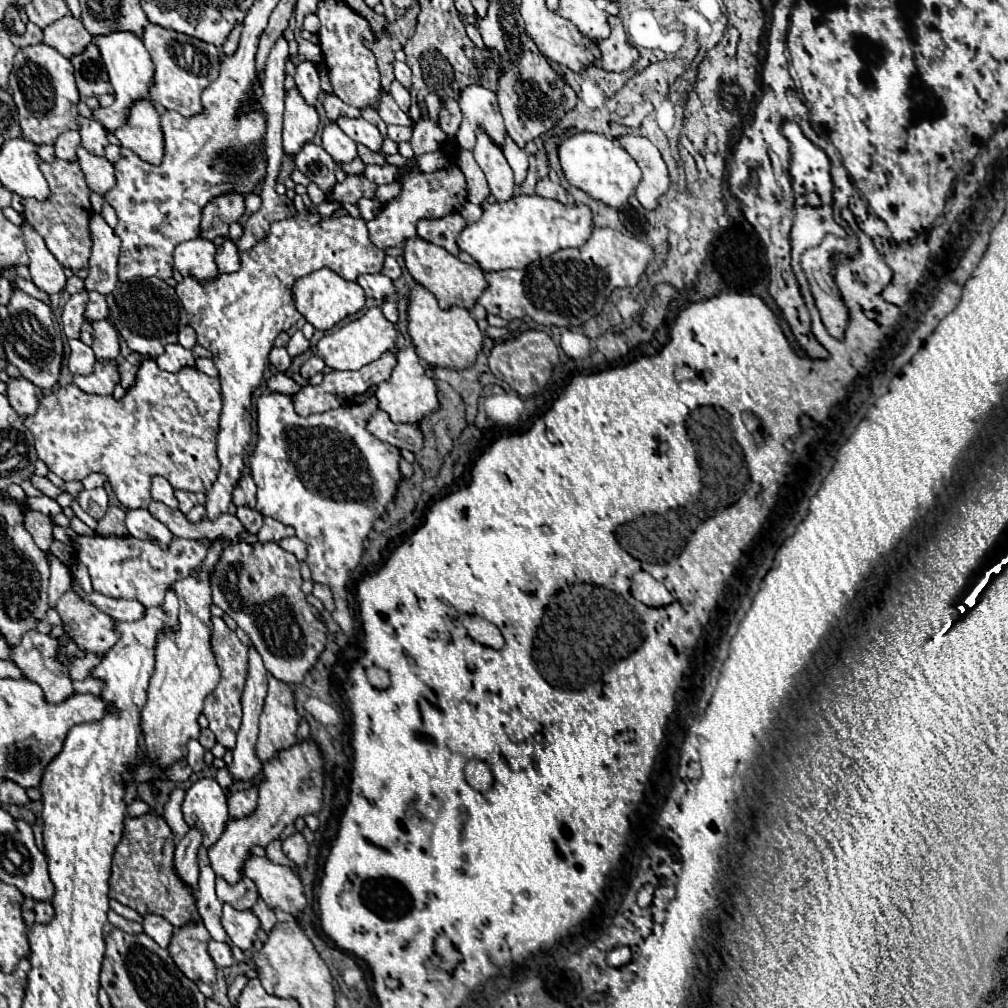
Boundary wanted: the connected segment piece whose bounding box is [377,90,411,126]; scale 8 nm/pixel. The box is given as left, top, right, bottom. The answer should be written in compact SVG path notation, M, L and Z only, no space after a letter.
M385 90L379 92L379 116L385 124L401 124L401 126L411 126L409 118L401 112L401 108L395 104L393 96Z

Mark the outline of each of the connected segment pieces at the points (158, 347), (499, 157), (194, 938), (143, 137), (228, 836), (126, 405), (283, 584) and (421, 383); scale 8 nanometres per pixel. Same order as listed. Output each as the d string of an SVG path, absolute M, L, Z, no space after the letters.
M135 278L131 282L119 284L113 290L115 304L111 306L111 322L127 342L127 346L141 356L159 356L165 344L177 342L179 324L187 324L187 316L175 288L167 286L159 278Z
M477 128L477 146L473 150L475 162L479 168L485 172L491 194L499 200L505 202L513 196L513 170L507 164L501 148L487 136L483 128Z
M191 922L175 930L169 942L169 954L177 968L191 980L215 982L215 964L207 954L207 942L211 940L203 922Z
M147 98L135 100L129 108L127 120L115 130L121 146L133 150L137 156L151 164L159 164L163 158L163 132L159 124L159 112Z
M301 742L301 744L293 744L289 750L283 750L277 760L263 764L263 772L265 772L265 782L259 788L259 804L257 810L243 818L243 820L229 820L223 836L209 848L209 862L211 868L215 872L215 876L223 878L229 884L237 884L239 880L243 880L243 866L251 856L251 848L253 846L267 846L271 840L279 838L281 830L291 824L295 818L305 816L305 814L317 814L321 810L321 798L323 798L323 760L319 754L319 748L313 742Z
M153 358L141 362L135 384L125 392L121 400L113 396L87 396L79 392L75 384L61 386L59 390L39 400L37 412L23 418L23 424L35 436L35 448L39 460L47 464L63 482L83 480L85 476L99 472L105 474L117 500L125 508L147 508L151 502L149 488L153 476L163 476L173 488L189 490L195 494L207 494L215 482L217 460L217 434L221 414L221 388L219 380L211 378L197 368L181 368L179 372L161 372Z
M269 542L269 544L255 544L255 548L251 546L241 546L235 544L231 548L225 548L219 562L213 568L213 574L209 578L211 584L211 598L213 604L219 606L225 614L229 614L237 626L249 634L251 642L255 644L255 648L259 650L265 668L281 682L287 684L299 684L303 680L303 676L307 674L307 670L317 662L319 654L325 648L325 636L327 636L327 628L321 620L321 614L317 608L313 608L307 600L305 594L301 592L301 574L299 574L299 562L293 554L285 552L283 548L279 548L279 544Z
M413 346L401 348L397 352L397 364L391 372L389 382L383 382L383 384L377 386L377 392L373 396L379 400L379 410L387 412L389 418L395 424L419 422L423 416L427 416L427 414L431 414L433 410L439 408L437 394L435 394L435 384L433 384L431 378L423 376L423 370L425 368L419 364L419 356L417 356L415 348Z

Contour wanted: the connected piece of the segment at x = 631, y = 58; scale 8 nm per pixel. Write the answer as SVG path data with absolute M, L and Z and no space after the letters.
M609 16L607 22L611 28L611 36L595 42L595 46L601 52L601 68L607 72L625 72L639 58L639 52L627 44L623 24L617 16Z

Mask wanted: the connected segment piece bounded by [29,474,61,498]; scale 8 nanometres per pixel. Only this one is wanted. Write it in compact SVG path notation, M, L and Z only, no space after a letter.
M33 474L29 480L31 480L31 484L33 484L39 492L43 492L43 494L49 496L49 498L55 498L55 496L61 494L61 490L59 490L57 486L53 486L47 476L37 476L37 474Z

